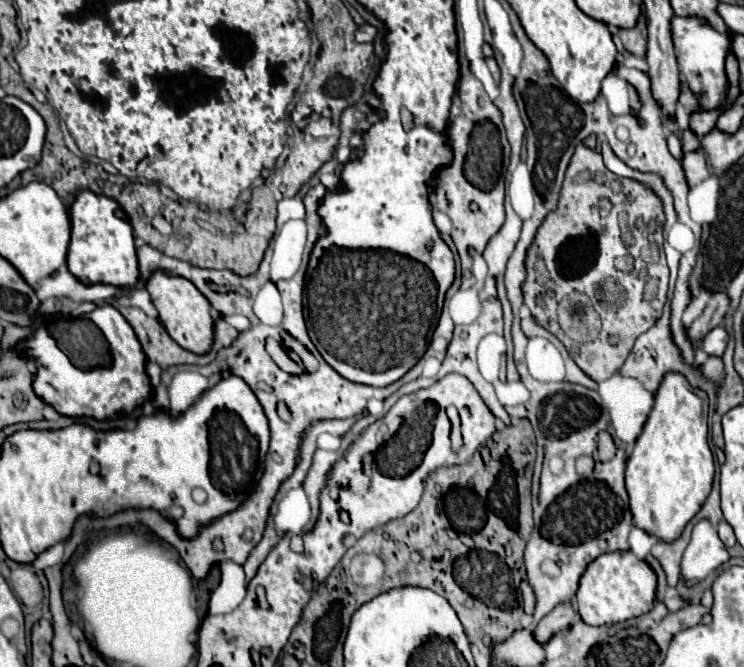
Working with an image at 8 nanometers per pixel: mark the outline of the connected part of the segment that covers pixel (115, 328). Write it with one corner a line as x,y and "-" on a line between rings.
109,303
101,305
95,311
91,311
87,318
95,321
95,325
105,333
105,339
109,341
111,355
113,355
113,367
107,371
75,369
69,357
57,347
57,341
49,335
49,329
45,325
39,325
35,333
19,345
19,349
23,349
23,353
35,359
37,363
37,375
33,383
35,393
45,403
55,407
61,415
91,417
97,421
115,419
119,413
131,413
133,409
141,407
147,399
151,399
153,387
145,371
147,357
141,351
141,345
137,343
133,329
129,327
129,323
125,323
125,319
121,319
121,313
113,305

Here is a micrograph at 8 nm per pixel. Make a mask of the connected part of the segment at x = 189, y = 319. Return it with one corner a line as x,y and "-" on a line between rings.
151,275
147,289
151,293
151,299
159,311
161,323
167,329
167,333
187,351
193,351
197,355
205,355
213,347
213,337
215,337
215,321
211,317
211,305
207,297
187,279
183,277
169,277
161,275

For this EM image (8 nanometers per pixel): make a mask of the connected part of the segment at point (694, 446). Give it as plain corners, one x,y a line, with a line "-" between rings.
671,371
657,389
653,409
627,461
625,483
633,523
663,541
677,539
711,493
715,465
707,441
707,411
707,391
693,387
685,375

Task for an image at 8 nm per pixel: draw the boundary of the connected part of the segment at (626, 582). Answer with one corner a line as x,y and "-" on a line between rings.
613,551
599,555
579,581
577,601
579,615
589,625
611,625
627,619
641,617
653,609
657,597
657,573
653,567
635,557
633,551

